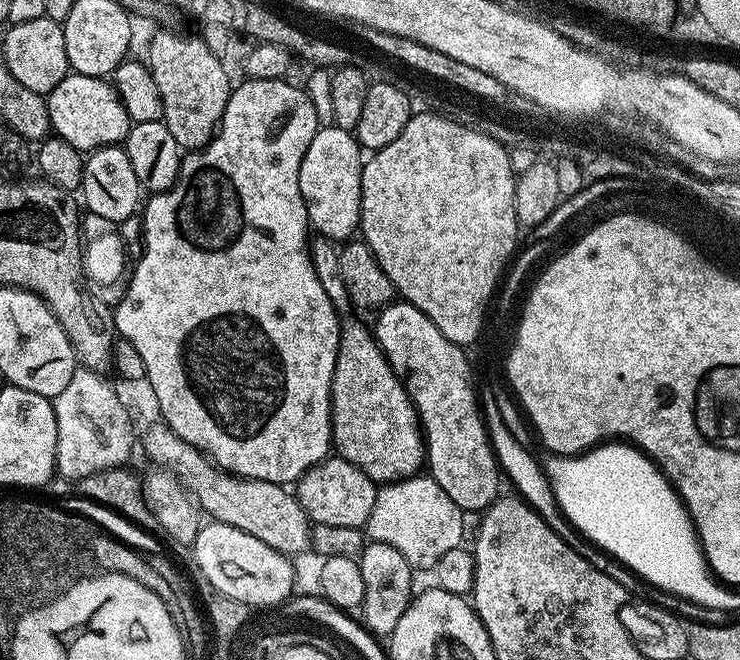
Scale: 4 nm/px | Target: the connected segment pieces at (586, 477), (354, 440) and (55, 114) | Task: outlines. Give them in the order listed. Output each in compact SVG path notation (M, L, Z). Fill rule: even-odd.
M604 442L583 454L548 454L545 457L542 467L552 484L556 502L560 505L561 512L568 517L568 523L580 536L604 549L609 556L619 560L625 568L631 568L640 579L649 584L662 588L697 583L705 559L700 537L696 534L696 525L692 523L692 517L676 489L639 448L624 442Z
M345 319L340 325L340 345L332 379L332 446L335 455L365 472L378 486L417 475L426 464L426 433L414 402L394 374L373 329L360 320Z
M72 72L47 97L52 132L80 153L87 154L98 148L123 145L128 139L133 121L126 112L115 83L98 76L83 76Z

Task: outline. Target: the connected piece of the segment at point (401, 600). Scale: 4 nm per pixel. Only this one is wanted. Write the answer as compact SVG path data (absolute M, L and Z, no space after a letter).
M378 541L365 543L358 559L362 570L362 582L366 585L364 600L358 609L362 623L377 638L391 637L394 626L398 626L402 614L406 614L408 605L412 603L414 569L398 550Z

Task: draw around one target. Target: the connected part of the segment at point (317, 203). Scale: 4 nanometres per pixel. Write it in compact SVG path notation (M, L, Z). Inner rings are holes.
M335 126L317 128L314 138L310 138L310 146L306 146L306 154L302 158L302 166L298 170L298 186L302 190L309 225L327 240L348 242L357 235L360 226L360 211L362 210L364 162L365 157L362 155L361 146L355 135Z

